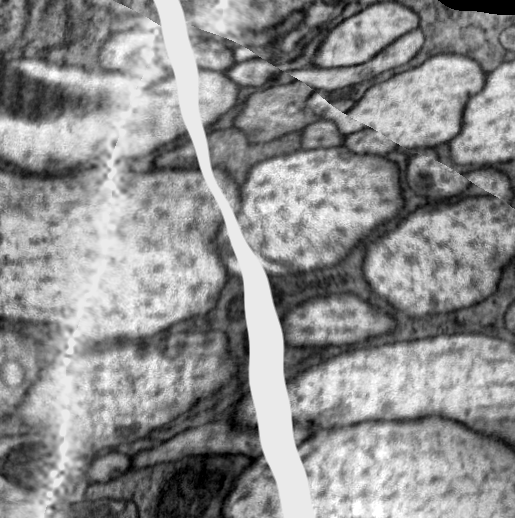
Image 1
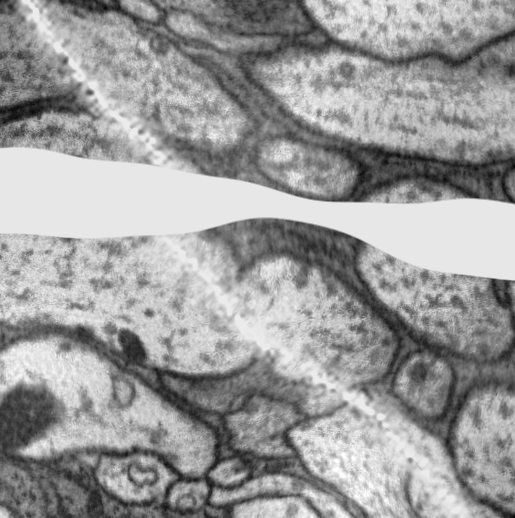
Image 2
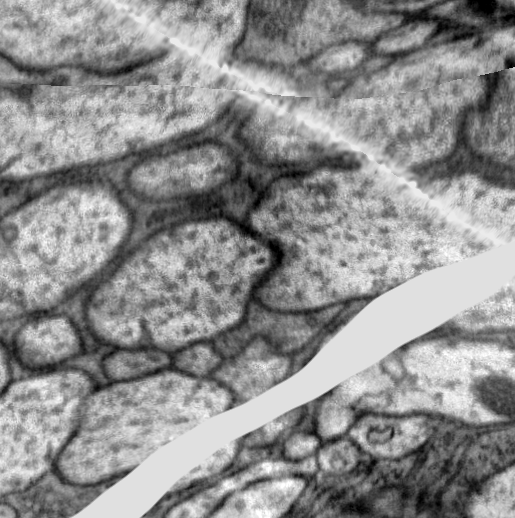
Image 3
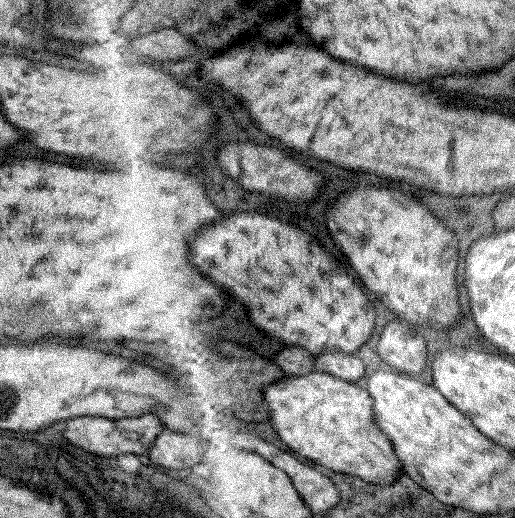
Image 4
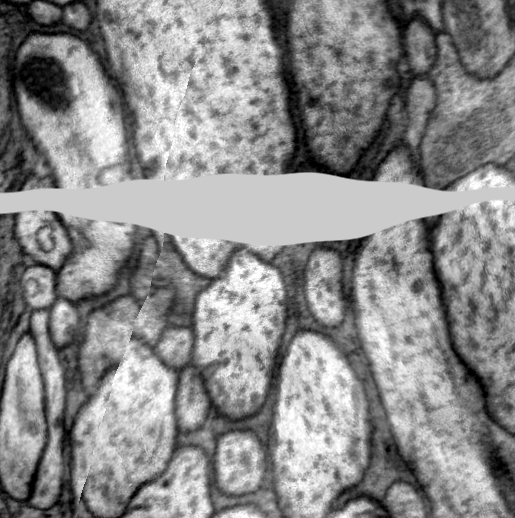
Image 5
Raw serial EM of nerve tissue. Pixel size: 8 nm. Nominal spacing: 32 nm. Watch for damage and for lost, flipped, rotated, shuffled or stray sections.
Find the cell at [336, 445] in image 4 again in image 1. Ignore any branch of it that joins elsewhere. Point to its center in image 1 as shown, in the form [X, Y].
[422, 108]

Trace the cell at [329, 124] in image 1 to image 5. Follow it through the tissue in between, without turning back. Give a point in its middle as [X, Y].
[174, 347]

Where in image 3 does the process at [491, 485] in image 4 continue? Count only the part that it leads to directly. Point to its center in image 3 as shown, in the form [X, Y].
[13, 445]

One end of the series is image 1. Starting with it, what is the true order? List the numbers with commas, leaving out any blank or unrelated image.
1, 2, 5, 3, 4

